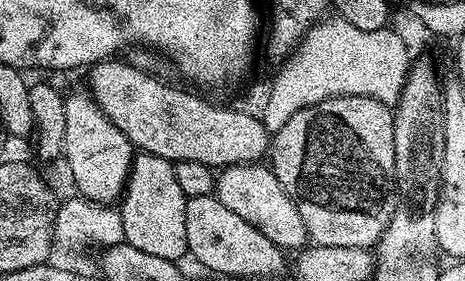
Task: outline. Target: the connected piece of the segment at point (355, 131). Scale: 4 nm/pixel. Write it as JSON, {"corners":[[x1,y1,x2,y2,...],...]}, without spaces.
{"corners":[[335,97,298,111,271,138,270,167,298,207,298,215,302,215,302,223,306,223,306,231,315,244,371,250,380,242,398,207,392,115,393,110,378,99]]}

